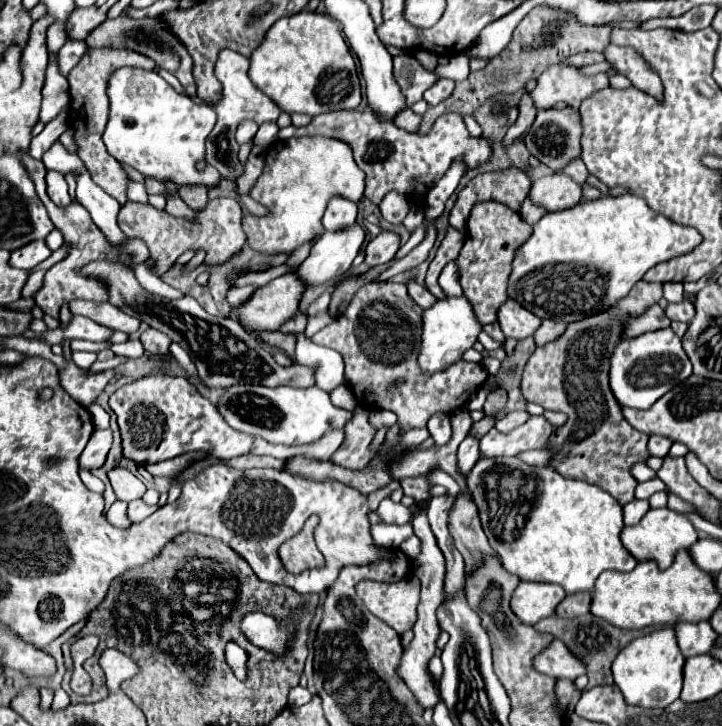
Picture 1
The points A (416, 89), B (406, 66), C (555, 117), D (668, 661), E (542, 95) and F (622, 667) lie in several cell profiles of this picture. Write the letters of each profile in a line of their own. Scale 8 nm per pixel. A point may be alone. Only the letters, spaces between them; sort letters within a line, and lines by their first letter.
A B
C
D F
E

